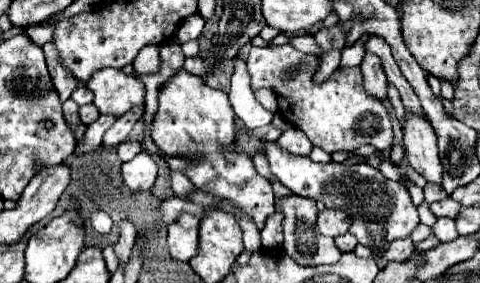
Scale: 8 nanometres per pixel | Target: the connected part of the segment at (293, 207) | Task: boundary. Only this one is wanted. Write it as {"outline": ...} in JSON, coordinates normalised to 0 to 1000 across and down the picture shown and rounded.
{"outline":[[[606,693],[606,707],[577,707],[577,735],[594,756],[590,777],[590,820],[594,820],[594,855],[590,855],[590,890],[606,905],[619,933],[627,940],[665,940],[665,933],[698,933],[710,912],[710,883],[698,869],[694,841],[677,841],[665,827],[656,806],[660,777],[660,728],[652,707],[640,707],[631,693]]]}

